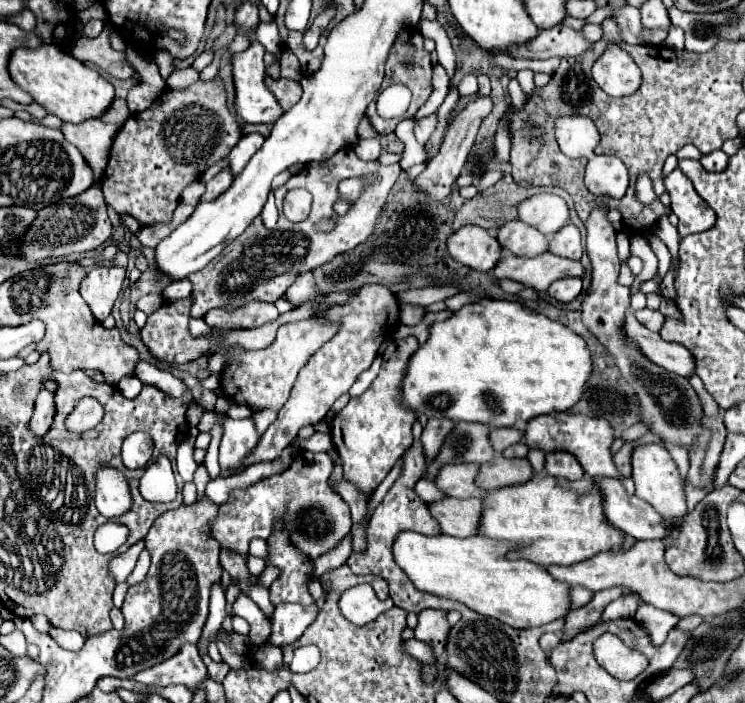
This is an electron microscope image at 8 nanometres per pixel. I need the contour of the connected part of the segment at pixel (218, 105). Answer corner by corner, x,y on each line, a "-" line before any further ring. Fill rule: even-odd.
216,77
208,83
196,81
184,91
166,89
148,109
132,113
128,121
120,127
108,157
108,167
102,177
102,191
106,203
116,209
116,213
128,213
140,221
140,225
168,223
178,205
182,189
196,181
210,165
220,161
230,153
230,149
242,137
236,119
226,107
226,91
222,81

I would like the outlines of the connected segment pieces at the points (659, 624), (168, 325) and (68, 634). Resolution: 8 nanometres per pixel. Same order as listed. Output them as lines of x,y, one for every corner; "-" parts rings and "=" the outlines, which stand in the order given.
642,603
638,607
634,619
648,631
654,647
660,647
666,641
670,629
680,621
676,615
672,615
668,611
658,611
656,607
652,607
648,603
=
190,297
164,303
156,313
148,315
146,327
140,331
142,341
152,357
166,363
188,363
200,353
200,341
188,341
188,317
=
56,627
51,628
50,635
58,641
58,645
71,651
80,651
84,647
84,641
86,641
78,631
62,631

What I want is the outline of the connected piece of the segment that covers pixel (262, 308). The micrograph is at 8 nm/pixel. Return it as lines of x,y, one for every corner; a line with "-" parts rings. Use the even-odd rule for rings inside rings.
250,301
242,307
236,307
232,311
228,309
210,309
206,315
204,315
204,321
210,325
210,327
216,327
216,325
240,325
244,329
254,329
254,327
260,327
272,319
278,317
278,311
274,307
274,303
268,303
268,301

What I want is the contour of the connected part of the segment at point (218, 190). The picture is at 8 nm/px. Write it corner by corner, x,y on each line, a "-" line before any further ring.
230,169
220,171
220,173
218,173
212,181
208,181
206,185
208,185
208,187
206,187
206,193
200,197
200,201
214,201
216,197
220,197
220,195
228,189
228,185
232,185

